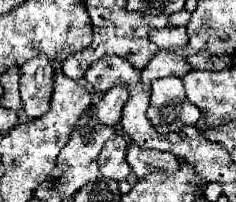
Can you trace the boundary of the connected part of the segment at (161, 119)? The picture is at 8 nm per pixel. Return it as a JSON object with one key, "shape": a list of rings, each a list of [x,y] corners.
{"shape":[[[164,77],[152,85],[146,117],[158,133],[170,133],[186,125],[196,125],[200,109],[188,101],[180,77]]]}

